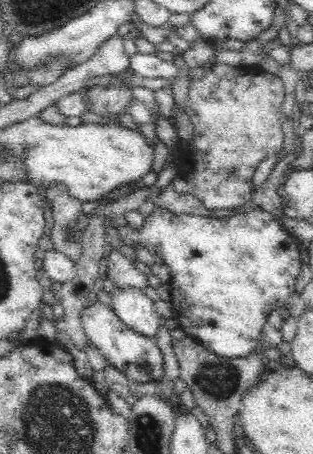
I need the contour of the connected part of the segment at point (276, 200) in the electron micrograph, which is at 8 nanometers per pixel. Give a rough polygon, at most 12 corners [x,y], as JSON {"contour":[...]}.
{"contour":[[292,152],[273,165],[251,201],[276,217],[283,215],[279,180],[295,158]]}

